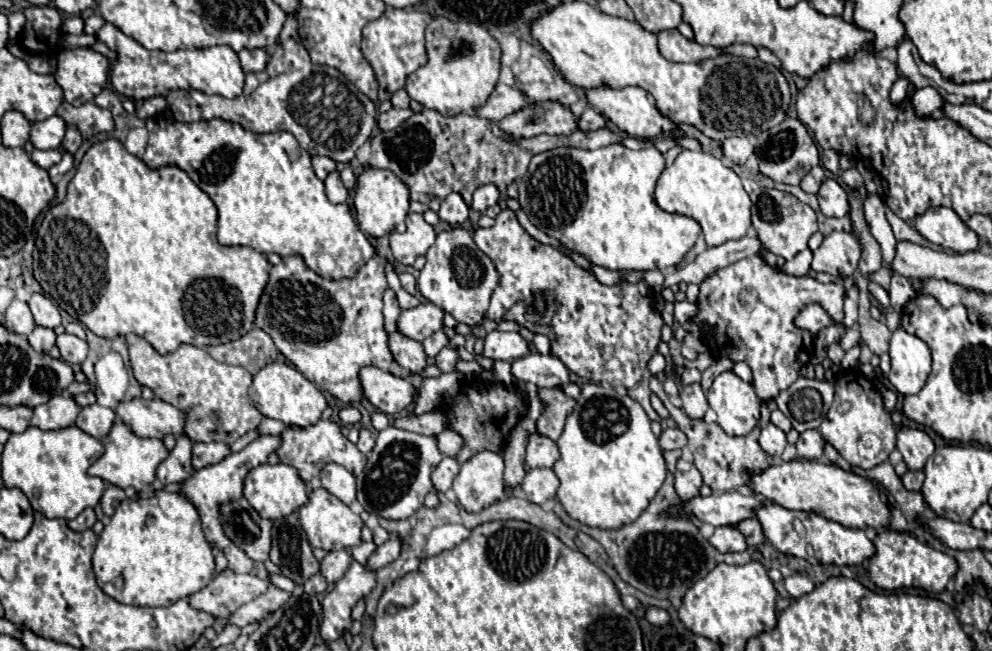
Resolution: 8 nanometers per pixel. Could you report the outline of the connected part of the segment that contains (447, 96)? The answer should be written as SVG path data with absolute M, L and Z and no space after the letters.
M434 17L426 29L426 51L428 63L414 71L406 83L406 91L414 101L446 117L486 105L500 77L502 51L498 41L482 25L474 27L468 21Z

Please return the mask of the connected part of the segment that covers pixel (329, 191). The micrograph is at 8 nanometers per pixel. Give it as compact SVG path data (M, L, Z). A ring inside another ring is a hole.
M332 171L332 173L326 177L324 185L326 185L326 195L328 195L330 203L346 203L346 199L348 199L348 189L346 189L344 183L340 181L338 171Z

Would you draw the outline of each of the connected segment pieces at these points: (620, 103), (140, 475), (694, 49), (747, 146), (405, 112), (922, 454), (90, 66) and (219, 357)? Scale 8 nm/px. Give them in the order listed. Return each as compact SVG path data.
M596 87L596 89L586 91L586 99L602 115L606 115L620 131L624 131L636 139L658 139L664 133L676 133L678 131L678 123L672 121L670 117L664 117L660 113L660 109L656 109L654 97L640 87L624 87L624 89Z
M114 423L110 433L102 439L102 443L104 443L104 455L88 469L88 473L120 489L132 487L140 491L142 487L150 485L156 479L156 467L168 457L168 449L160 439L136 437L124 423Z
M676 29L662 31L658 35L658 47L660 53L674 63L698 63L722 53L722 49L718 47L702 47L696 41L688 41Z
M730 137L722 143L722 151L732 163L744 165L754 155L754 143L748 137Z
M392 107L390 111L378 115L378 127L380 127L382 131L396 129L402 121L406 121L406 119L412 117L412 115L414 115L414 111L412 111L410 107L408 107L408 109L396 109L396 107Z
M902 427L898 431L896 449L902 453L910 471L920 471L924 469L924 463L928 461L928 457L934 453L934 443L924 431Z
M72 49L72 51L62 51L58 53L58 67L54 71L56 83L62 87L64 91L64 99L70 105L82 105L88 103L90 99L94 99L108 83L108 59L104 55L100 55L94 49Z
M252 327L244 337L224 343L224 345L210 345L206 347L212 359L228 365L240 365L256 375L264 365L270 365L278 359L278 349L268 333L258 327Z

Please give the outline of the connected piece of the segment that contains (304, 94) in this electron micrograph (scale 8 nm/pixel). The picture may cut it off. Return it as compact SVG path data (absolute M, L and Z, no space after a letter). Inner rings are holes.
M296 39L280 41L266 69L246 75L246 89L236 99L176 89L166 95L166 101L176 121L222 117L226 121L240 123L252 133L288 131L312 157L324 155L342 163L350 163L350 159L354 159L356 149L370 139L370 133L376 127L374 103L360 93L338 69L312 65L304 45Z

